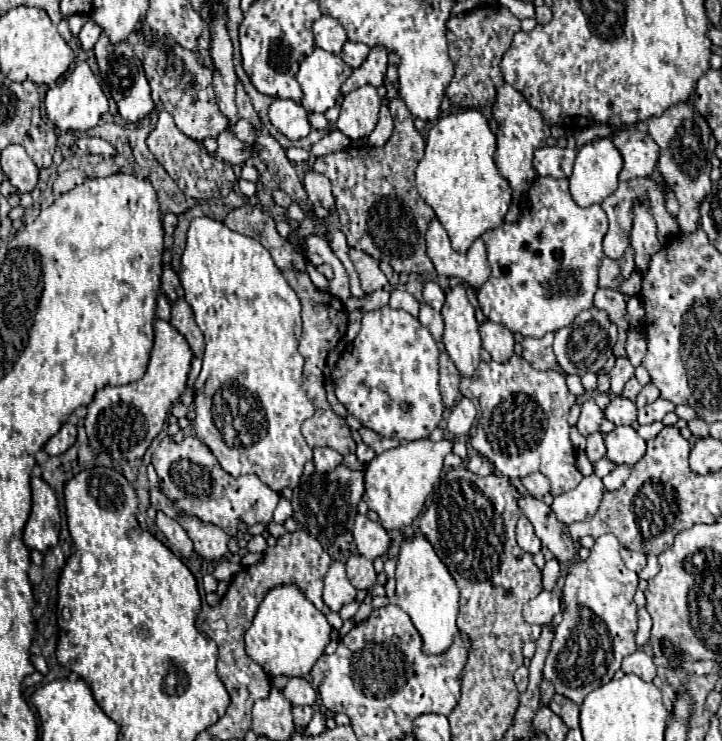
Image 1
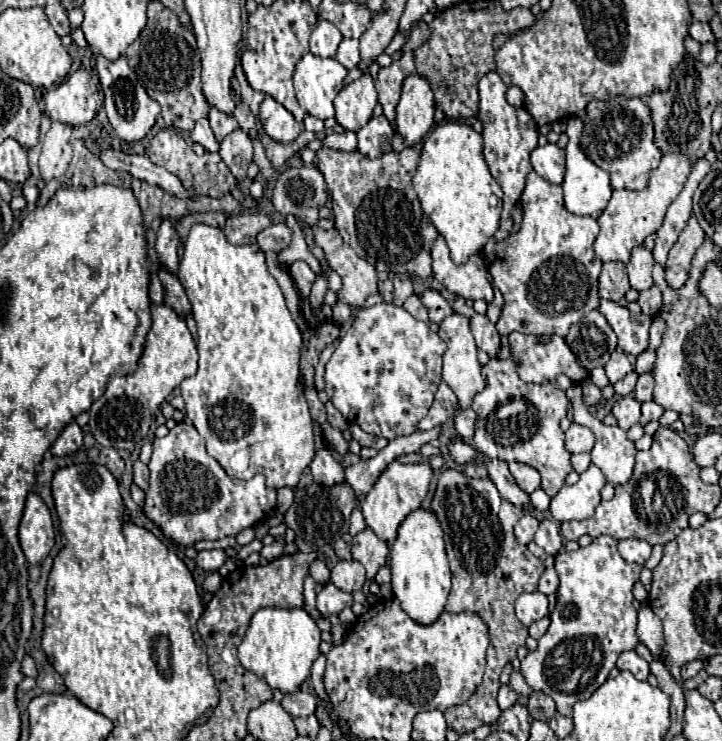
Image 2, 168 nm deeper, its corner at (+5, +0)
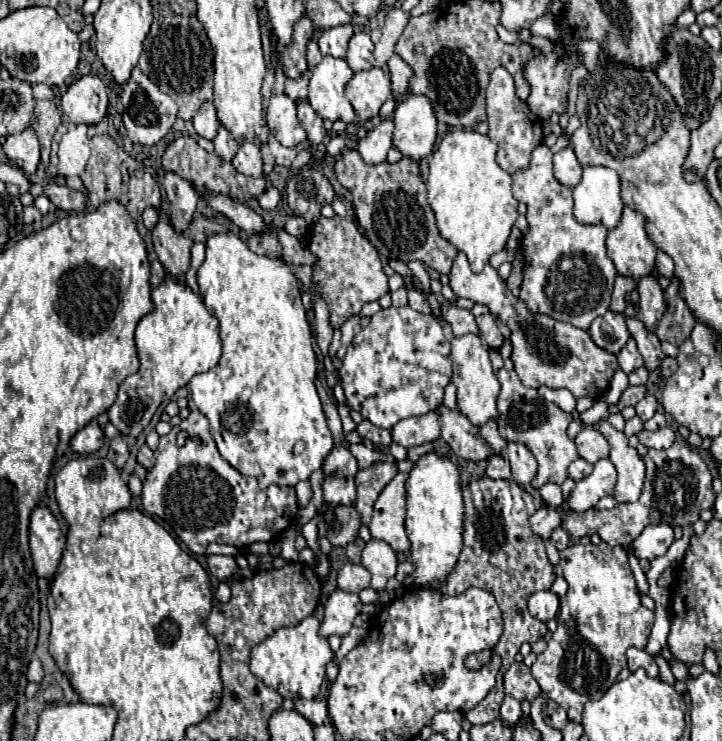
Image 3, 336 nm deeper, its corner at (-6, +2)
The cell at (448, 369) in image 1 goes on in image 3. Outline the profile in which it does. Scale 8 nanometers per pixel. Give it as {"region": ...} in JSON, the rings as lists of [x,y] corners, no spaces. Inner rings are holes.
{"region":[[[428,412],[424,416],[400,420],[392,428],[392,440],[404,448],[420,446],[424,442],[434,442],[440,438],[440,422],[438,422],[438,412]]]}

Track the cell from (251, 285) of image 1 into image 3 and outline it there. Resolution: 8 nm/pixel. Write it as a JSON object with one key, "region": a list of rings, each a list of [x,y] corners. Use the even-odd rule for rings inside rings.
{"region":[[[232,232],[208,236],[206,260],[198,268],[196,276],[206,308],[218,320],[222,358],[214,371],[196,374],[188,388],[194,404],[208,418],[210,428],[214,430],[214,440],[222,458],[228,460],[242,476],[258,478],[260,488],[268,488],[270,484],[296,486],[300,480],[308,480],[310,474],[322,466],[326,454],[334,446],[334,440],[326,426],[326,416],[314,388],[318,362],[312,354],[310,326],[300,302],[296,276],[282,260],[254,254],[246,242]]]}

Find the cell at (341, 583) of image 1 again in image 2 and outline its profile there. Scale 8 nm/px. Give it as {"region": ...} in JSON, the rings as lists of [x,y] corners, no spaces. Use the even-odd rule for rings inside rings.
{"region":[[[327,582],[323,586],[323,590],[317,594],[317,610],[323,614],[323,618],[331,616],[331,614],[339,614],[343,608],[353,606],[353,598],[351,594],[341,592],[335,584]]]}

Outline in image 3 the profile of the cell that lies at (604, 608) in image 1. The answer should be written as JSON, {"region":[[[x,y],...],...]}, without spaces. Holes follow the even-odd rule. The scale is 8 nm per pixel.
{"region":[[[572,544],[560,550],[560,566],[568,582],[568,594],[558,614],[558,628],[548,640],[548,648],[538,654],[532,664],[532,676],[540,684],[546,698],[558,702],[572,722],[582,722],[582,708],[588,700],[600,700],[602,694],[616,682],[618,672],[626,666],[626,650],[630,646],[646,648],[654,626],[654,612],[640,604],[640,590],[628,564],[628,552],[622,546]]]}

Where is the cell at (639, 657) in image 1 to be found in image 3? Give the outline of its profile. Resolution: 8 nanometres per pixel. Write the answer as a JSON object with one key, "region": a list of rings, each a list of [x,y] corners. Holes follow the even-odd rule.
{"region":[[[628,648],[628,668],[630,672],[644,668],[648,672],[648,676],[656,678],[658,676],[658,666],[654,662],[654,656],[650,656],[646,650],[638,650],[638,648]]]}

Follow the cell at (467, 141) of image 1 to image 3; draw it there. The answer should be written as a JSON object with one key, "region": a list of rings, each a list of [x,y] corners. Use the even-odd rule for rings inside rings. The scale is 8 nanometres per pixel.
{"region":[[[456,128],[450,130],[430,160],[430,174],[426,180],[428,188],[428,202],[436,214],[436,224],[440,234],[452,242],[460,252],[468,256],[472,272],[480,272],[488,258],[500,252],[510,236],[510,228],[518,218],[518,200],[512,196],[512,178],[506,170],[496,164],[498,144],[488,136],[478,134],[476,130]]]}

